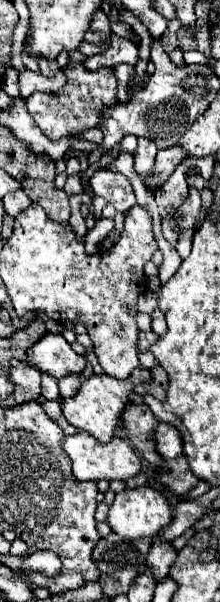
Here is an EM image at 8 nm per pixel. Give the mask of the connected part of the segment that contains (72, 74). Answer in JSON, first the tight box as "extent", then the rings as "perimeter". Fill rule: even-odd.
{"extent":[28,64,116,140],"perimeter":[[[82,64],[70,68],[64,68],[68,84],[58,90],[56,94],[42,94],[42,92],[34,92],[28,100],[28,112],[34,118],[36,126],[44,132],[44,136],[48,140],[60,140],[64,136],[72,136],[72,134],[80,134],[88,128],[96,128],[100,122],[100,112],[102,108],[114,106],[116,100],[116,78],[114,78],[114,70],[112,68],[102,68],[98,72],[88,72]]]}

